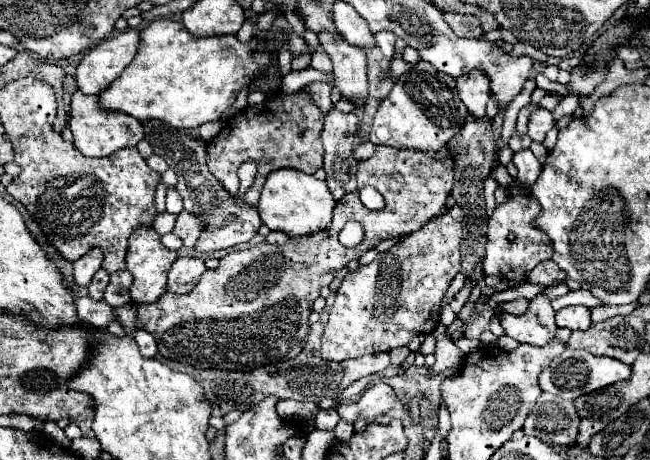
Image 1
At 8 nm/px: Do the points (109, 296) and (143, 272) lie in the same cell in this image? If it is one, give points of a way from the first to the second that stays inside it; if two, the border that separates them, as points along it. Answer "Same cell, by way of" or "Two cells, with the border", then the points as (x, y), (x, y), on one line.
Two cells, with the border (127, 269), (133, 275), (133, 283), (130, 287), (129, 292), (131, 302)

